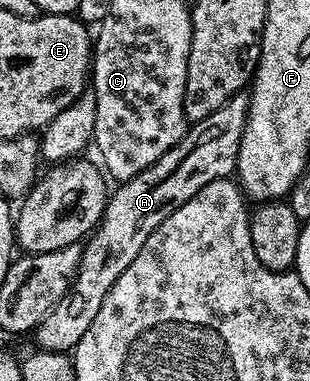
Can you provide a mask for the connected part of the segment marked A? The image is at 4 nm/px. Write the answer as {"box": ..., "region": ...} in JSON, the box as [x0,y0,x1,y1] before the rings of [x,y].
{"box":[35,93,248,353],"region":[[[248,93],[236,94],[226,106],[211,112],[211,116],[202,122],[192,123],[186,129],[183,140],[159,156],[151,168],[120,183],[117,190],[110,193],[101,222],[84,243],[72,288],[37,325],[35,337],[40,349],[55,353],[72,352],[79,340],[83,340],[87,328],[91,328],[91,320],[95,320],[107,292],[111,292],[111,284],[115,284],[115,280],[127,272],[131,260],[135,260],[143,244],[147,244],[147,236],[151,236],[151,232],[155,232],[155,228],[159,228],[159,224],[163,224],[163,220],[167,220],[175,208],[187,204],[187,200],[191,200],[199,188],[220,178],[230,177],[236,171],[239,144],[243,140],[248,115]]]}

